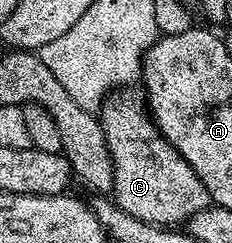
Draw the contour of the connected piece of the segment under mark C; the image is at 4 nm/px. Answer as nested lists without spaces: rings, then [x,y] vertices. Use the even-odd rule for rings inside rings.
[[[135,87],[112,92],[103,103],[105,143],[113,159],[113,200],[129,215],[150,225],[179,227],[212,204],[205,183],[189,163],[163,138],[148,110],[144,94]]]

